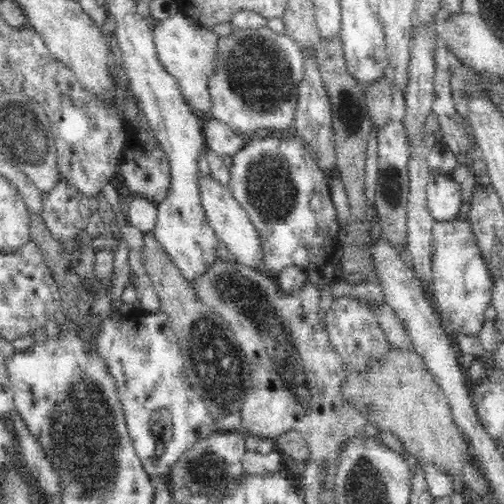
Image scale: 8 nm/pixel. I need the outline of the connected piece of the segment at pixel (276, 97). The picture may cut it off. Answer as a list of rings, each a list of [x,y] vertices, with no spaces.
[[[234,26],[226,36],[216,36],[210,46],[210,56],[202,72],[206,87],[206,108],[196,111],[200,122],[217,120],[236,132],[252,134],[258,130],[284,130],[295,122],[299,103],[299,88],[306,76],[305,56],[292,39],[272,32],[269,27],[238,28]]]

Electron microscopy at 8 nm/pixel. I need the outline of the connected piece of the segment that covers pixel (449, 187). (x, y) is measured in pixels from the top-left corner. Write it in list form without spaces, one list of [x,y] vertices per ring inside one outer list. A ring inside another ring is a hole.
[[[431,173],[426,186],[427,208],[431,218],[439,224],[454,222],[458,218],[460,189],[449,175]]]

